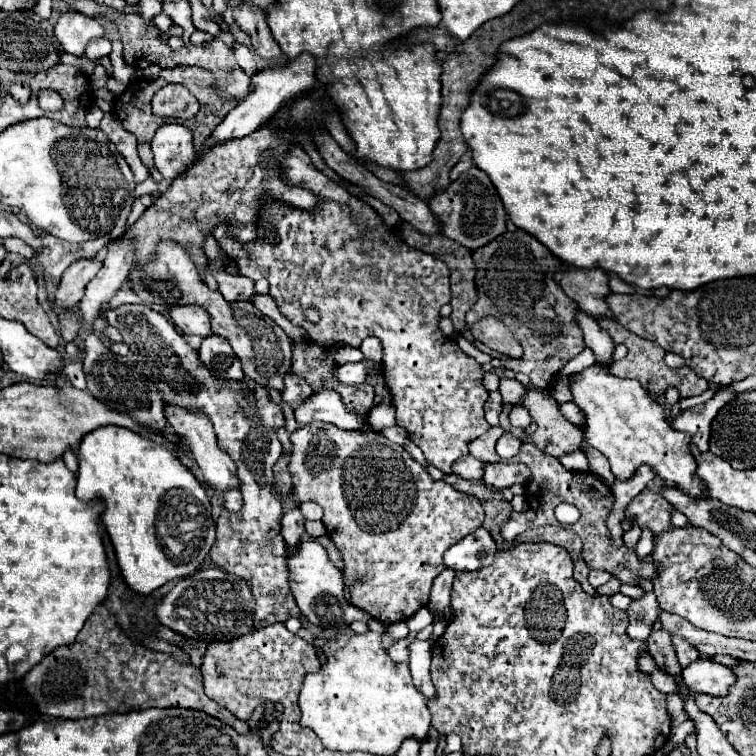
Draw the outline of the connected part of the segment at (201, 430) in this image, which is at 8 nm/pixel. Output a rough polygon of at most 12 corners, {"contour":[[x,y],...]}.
{"contour":[[165,405],[175,433],[189,445],[205,483],[223,495],[239,489],[235,463],[217,447],[199,411]]}

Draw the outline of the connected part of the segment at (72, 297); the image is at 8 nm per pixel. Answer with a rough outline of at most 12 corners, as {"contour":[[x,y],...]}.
{"contour":[[81,259],[67,267],[53,305],[73,309],[101,263]]}

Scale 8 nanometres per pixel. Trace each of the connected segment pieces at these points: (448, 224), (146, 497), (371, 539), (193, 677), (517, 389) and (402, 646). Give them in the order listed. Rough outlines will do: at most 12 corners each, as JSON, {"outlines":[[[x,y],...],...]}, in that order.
{"outlines":[[[479,167],[433,195],[443,235],[475,251],[505,231],[505,207]],[[99,427],[77,497],[131,589],[191,575],[215,541],[195,475],[151,439]],[[291,433],[351,603],[385,625],[429,601],[481,503],[385,435]],[[103,605],[25,675],[63,719],[183,707],[243,735],[201,669],[133,645]],[[501,379],[499,393],[503,403],[519,405],[523,391],[517,379]],[[395,641],[387,655],[391,661],[407,661],[407,641]]]}

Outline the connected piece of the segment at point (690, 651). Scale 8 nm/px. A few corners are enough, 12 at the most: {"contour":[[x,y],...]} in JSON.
{"contour":[[673,635],[681,667],[699,659],[699,651],[683,637]]}

